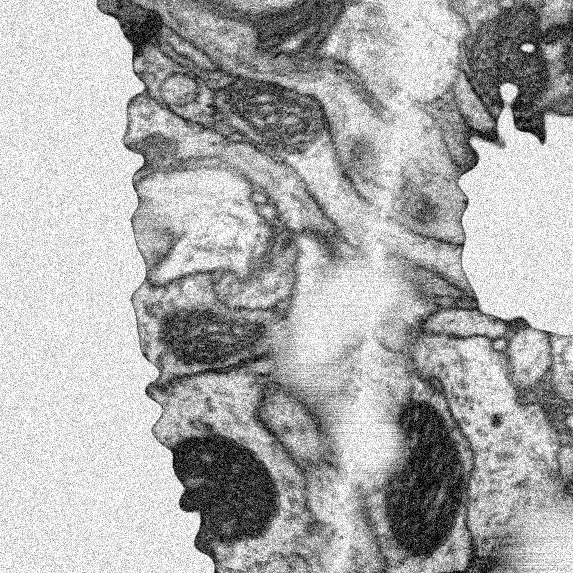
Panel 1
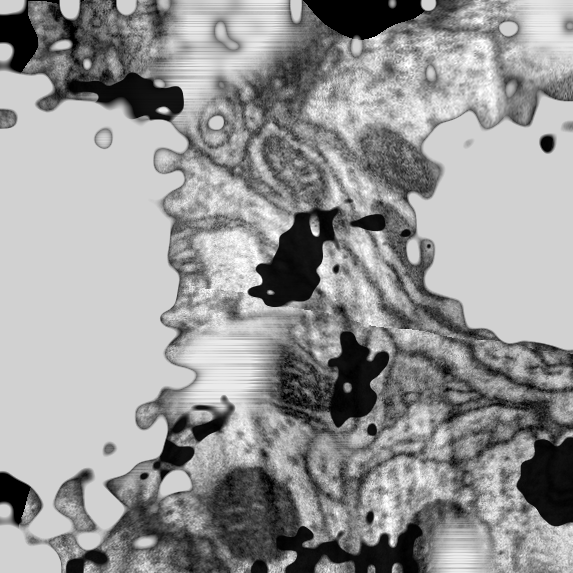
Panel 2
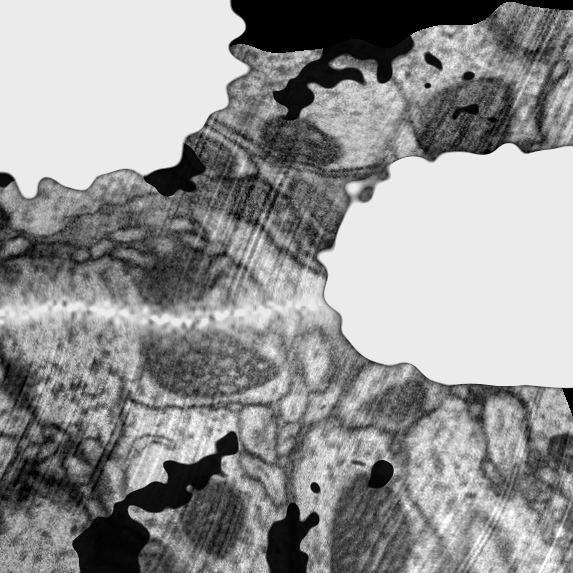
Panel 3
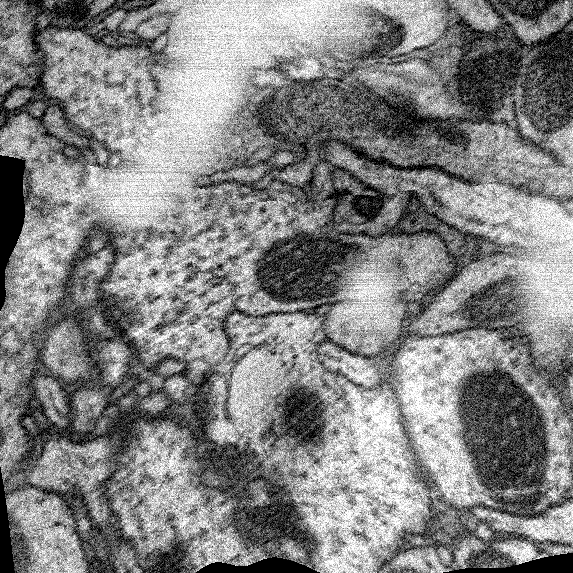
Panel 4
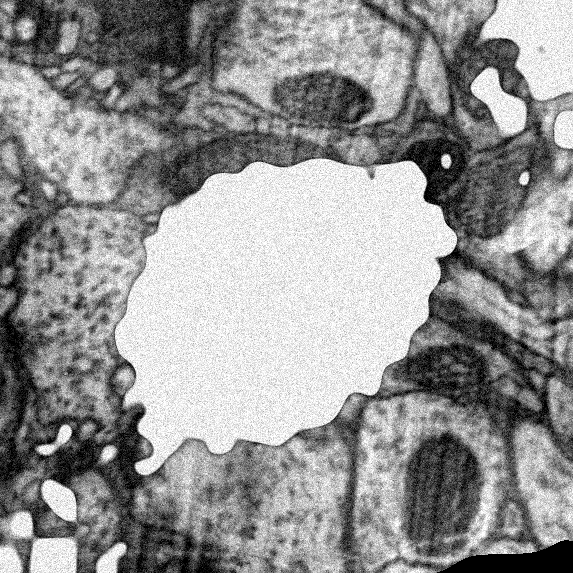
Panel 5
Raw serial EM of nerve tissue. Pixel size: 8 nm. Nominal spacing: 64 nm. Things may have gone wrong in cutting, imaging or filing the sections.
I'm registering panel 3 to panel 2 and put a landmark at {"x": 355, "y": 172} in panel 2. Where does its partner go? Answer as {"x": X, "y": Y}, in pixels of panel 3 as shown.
{"x": 267, "y": 156}

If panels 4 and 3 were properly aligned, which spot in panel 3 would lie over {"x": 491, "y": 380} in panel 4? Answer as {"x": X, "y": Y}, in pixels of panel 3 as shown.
{"x": 369, "y": 493}

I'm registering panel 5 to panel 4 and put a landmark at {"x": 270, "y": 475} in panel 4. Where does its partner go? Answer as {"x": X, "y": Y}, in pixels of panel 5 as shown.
{"x": 200, "y": 530}

